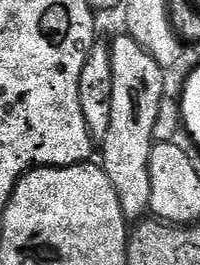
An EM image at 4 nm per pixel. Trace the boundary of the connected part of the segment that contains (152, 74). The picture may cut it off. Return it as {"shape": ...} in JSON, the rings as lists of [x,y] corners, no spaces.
{"shape":[[[129,35],[111,38],[112,54],[110,67],[114,67],[114,95],[110,95],[110,131],[106,131],[106,139],[99,142],[98,161],[110,175],[110,183],[114,183],[114,191],[118,191],[118,203],[122,203],[122,215],[129,223],[139,222],[149,216],[150,203],[150,151],[157,144],[154,139],[154,122],[158,120],[158,107],[162,107],[164,95],[165,69],[160,66],[154,56],[146,48]]]}

